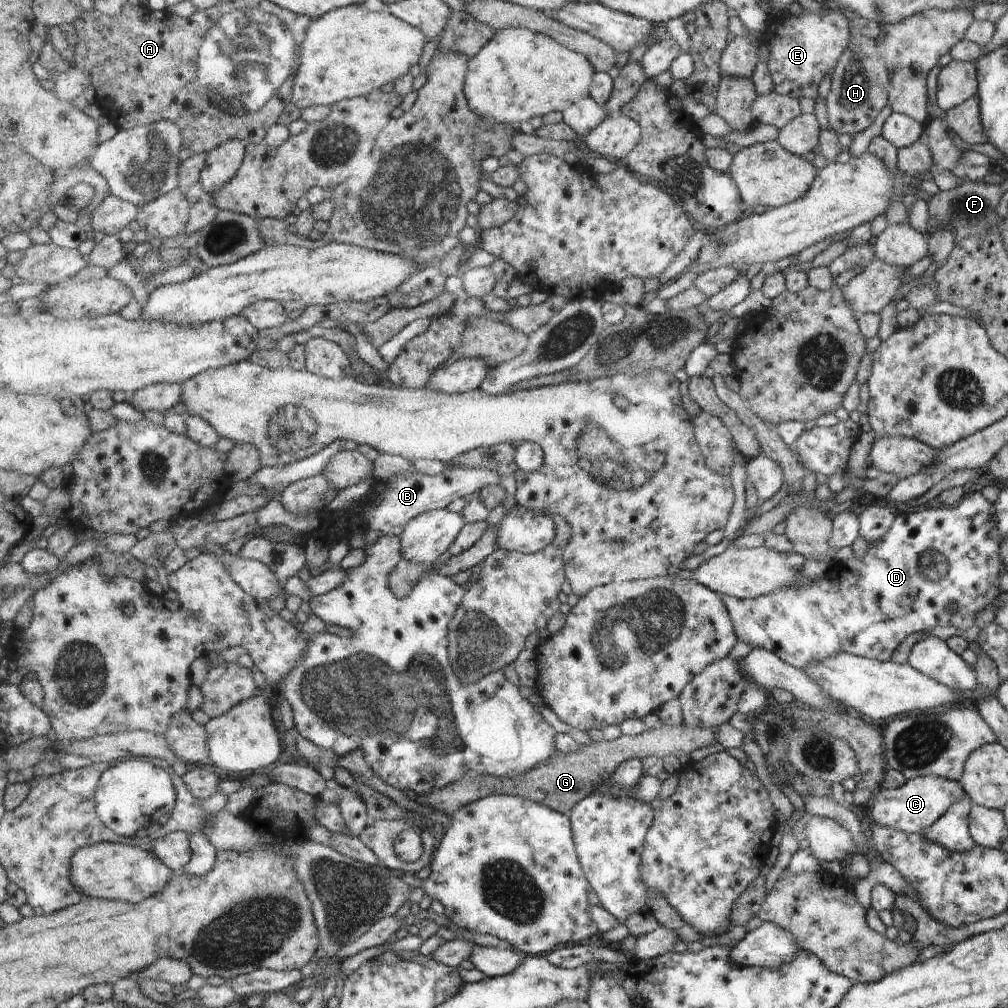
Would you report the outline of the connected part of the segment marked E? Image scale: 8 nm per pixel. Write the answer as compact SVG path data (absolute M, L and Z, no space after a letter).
M839 9L824 10L823 15L802 12L795 16L787 10L766 16L765 34L769 56L765 64L773 82L773 91L791 98L818 98L817 86L822 78L831 74L843 50L847 48L849 36L855 32L847 20L847 14Z

